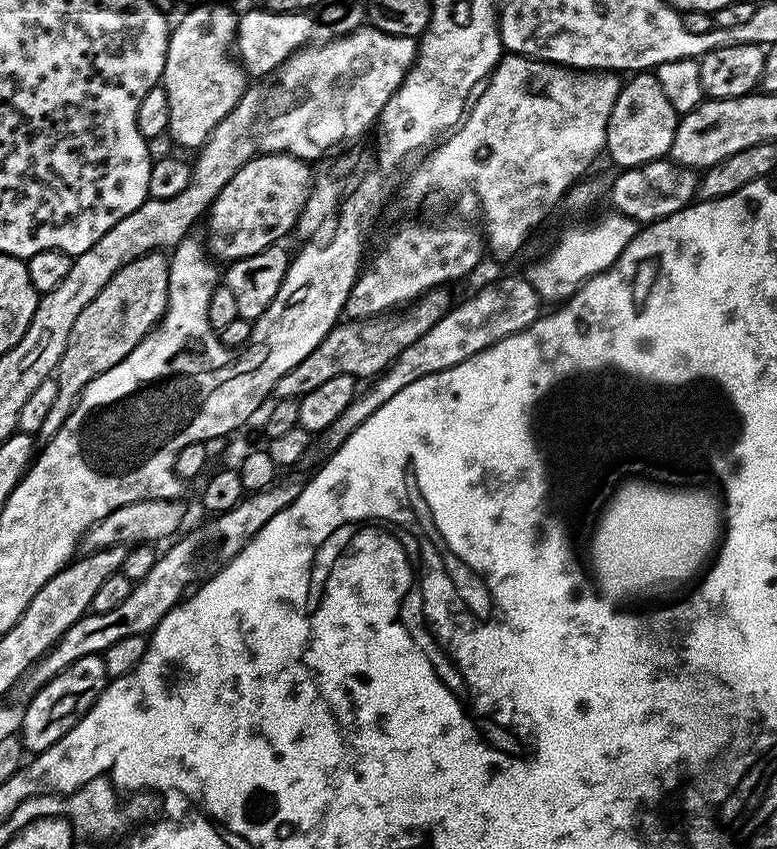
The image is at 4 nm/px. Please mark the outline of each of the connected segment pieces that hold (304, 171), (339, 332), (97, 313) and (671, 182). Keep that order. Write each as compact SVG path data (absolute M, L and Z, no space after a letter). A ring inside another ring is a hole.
M287 152L258 154L214 198L206 213L208 236L206 247L217 261L231 262L250 258L272 245L281 243L287 232L291 233L300 220L302 210L312 193L313 165Z
M447 287L434 288L420 297L407 310L397 310L383 316L372 316L368 320L348 320L341 322L318 342L318 346L294 370L282 374L274 389L277 401L292 399L299 401L301 396L310 394L310 390L318 390L322 382L330 382L330 378L354 376L357 378L375 378L399 358L402 350L414 346L426 330L430 330L440 319L447 316L454 307L454 301Z
M159 251L148 252L142 258L122 266L122 270L110 278L102 292L78 315L65 353L54 373L58 395L54 397L42 426L34 434L37 441L47 442L54 438L54 434L62 430L62 422L70 418L85 386L98 378L98 374L110 370L110 366L122 362L122 358L126 358L126 354L141 344L163 320L168 308L168 262L169 257Z
M671 158L651 160L637 168L625 168L612 184L612 204L617 213L629 216L637 225L652 224L655 220L678 214L678 210L688 207L697 199L696 188L700 176L691 168L675 164Z

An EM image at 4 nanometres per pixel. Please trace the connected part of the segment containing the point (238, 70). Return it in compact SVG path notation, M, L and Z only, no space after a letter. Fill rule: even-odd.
M200 4L197 8L192 8L180 21L175 21L174 27L171 29L168 38L168 49L166 50L166 66L162 77L162 87L166 90L166 98L170 98L170 122L168 123L167 132L172 135L173 145L184 148L193 148L199 150L210 138L210 134L214 130L214 126L218 126L218 122L222 122L222 118L226 118L226 114L230 114L230 110L234 110L234 106L242 98L246 87L246 73L240 66L240 61L234 55L234 45L236 43L236 22L238 16L231 7L224 4Z

